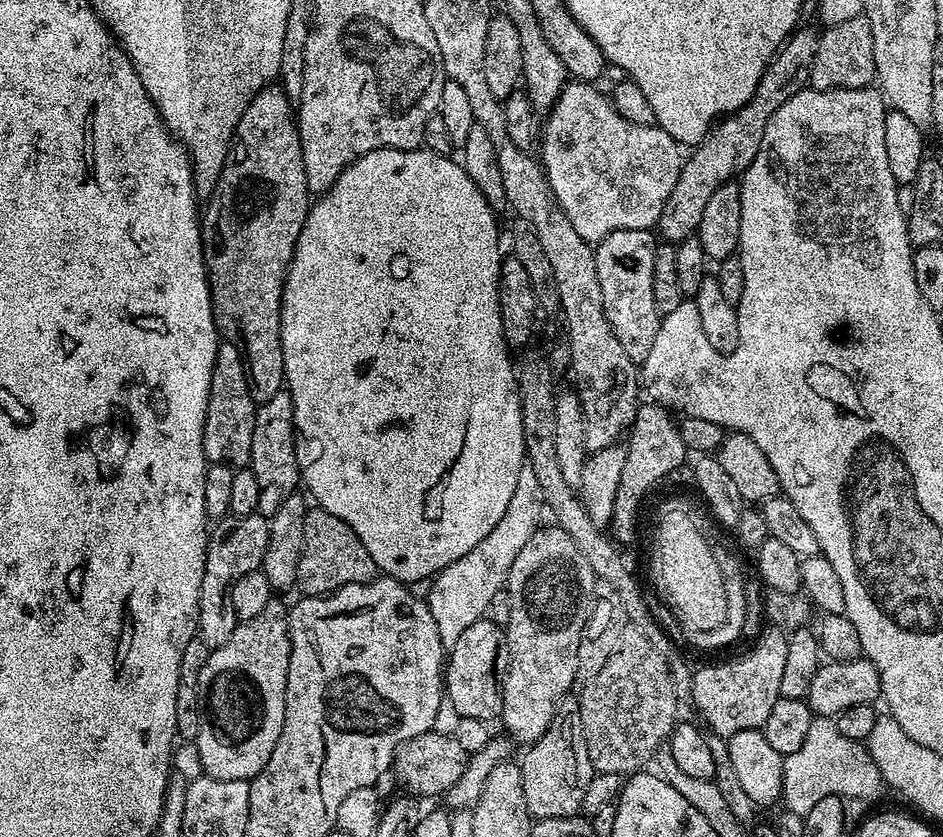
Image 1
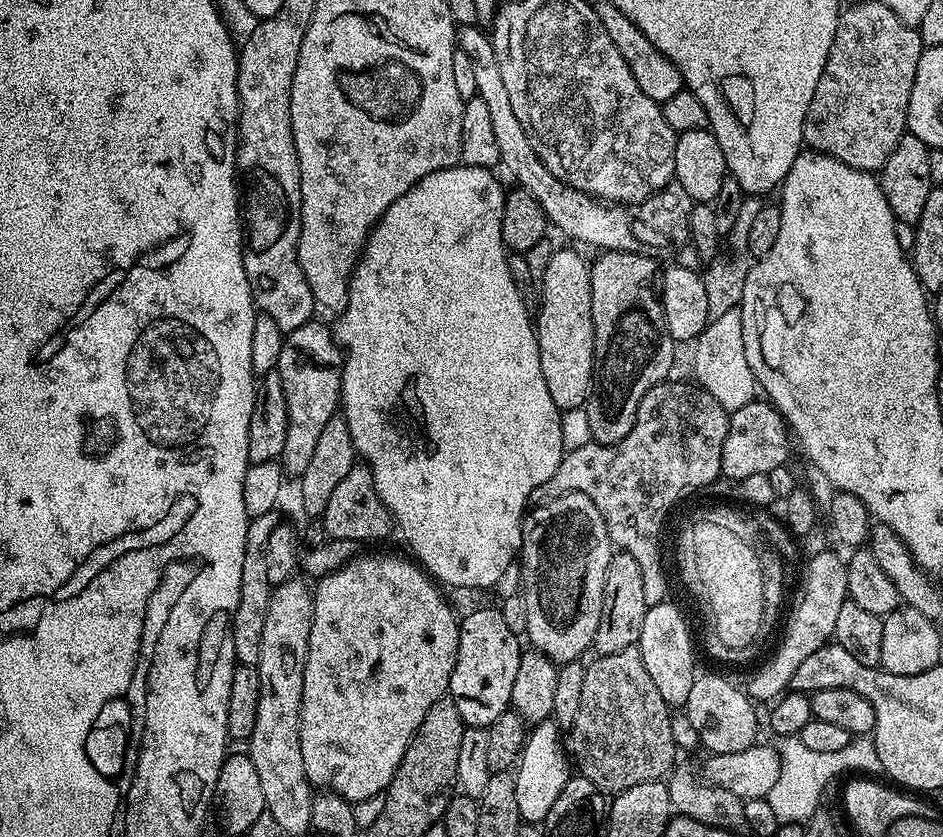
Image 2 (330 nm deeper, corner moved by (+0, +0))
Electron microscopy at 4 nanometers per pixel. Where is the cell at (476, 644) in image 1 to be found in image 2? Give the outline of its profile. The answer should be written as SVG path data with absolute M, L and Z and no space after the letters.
M499 607L476 608L468 617L459 621L460 637L458 638L458 654L454 662L452 677L448 683L448 692L458 706L458 714L465 725L470 728L487 729L502 713L509 711L514 690L514 678L518 675L518 662L522 651L521 641L510 632L502 618Z

